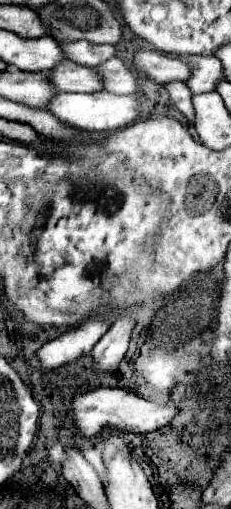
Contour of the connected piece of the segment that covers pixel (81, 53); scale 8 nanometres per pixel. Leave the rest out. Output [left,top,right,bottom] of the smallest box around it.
[60,41,116,67]

